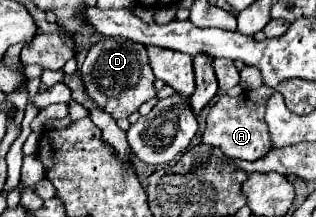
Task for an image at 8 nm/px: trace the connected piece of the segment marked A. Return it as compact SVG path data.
M264 85L258 91L246 91L244 97L242 95L240 97L222 95L210 107L210 113L206 117L206 129L202 133L202 143L220 147L224 151L224 155L232 157L232 159L256 161L256 159L264 157L272 147L272 141L268 137L268 127L264 121L264 105L270 95L272 95L272 89L268 89Z

